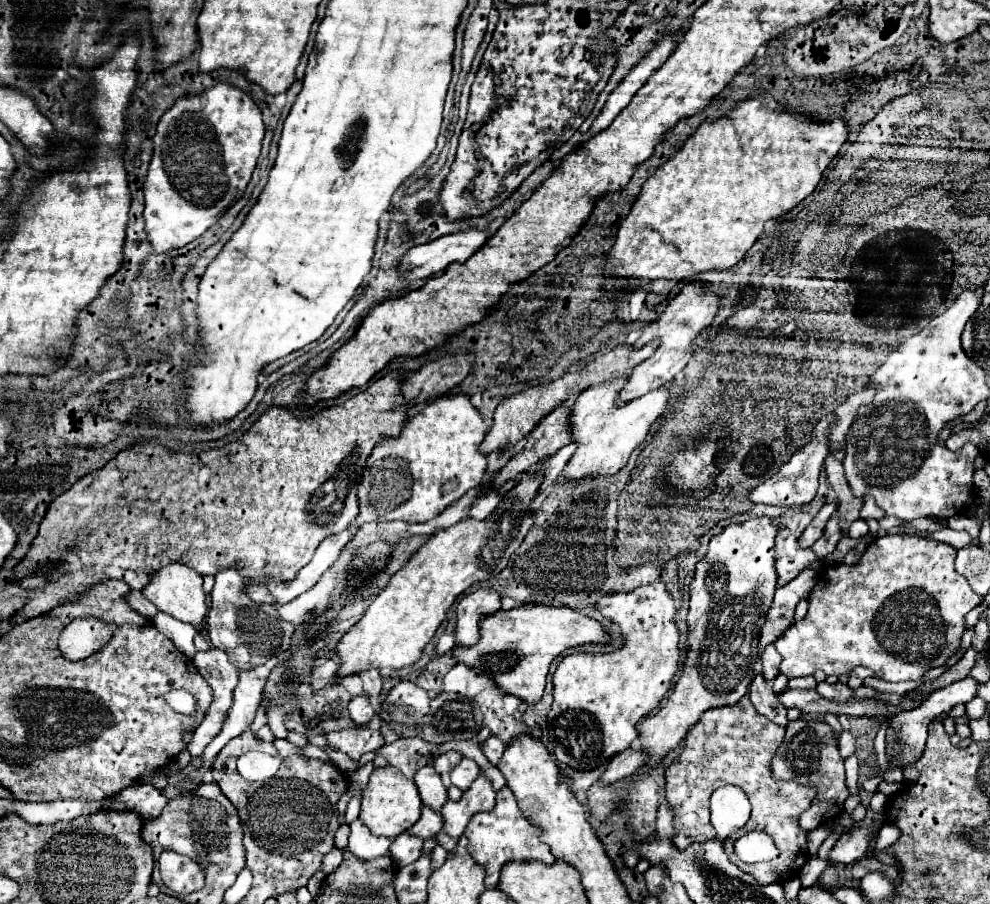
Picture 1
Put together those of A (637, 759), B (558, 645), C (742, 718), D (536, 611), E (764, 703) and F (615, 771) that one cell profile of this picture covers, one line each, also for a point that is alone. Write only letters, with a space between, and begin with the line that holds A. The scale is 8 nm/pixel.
A F
B D
C
E

